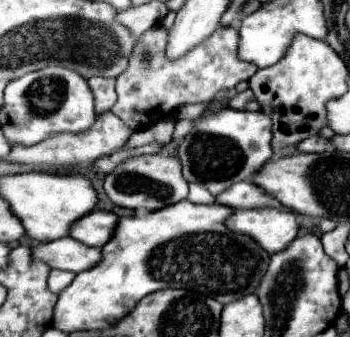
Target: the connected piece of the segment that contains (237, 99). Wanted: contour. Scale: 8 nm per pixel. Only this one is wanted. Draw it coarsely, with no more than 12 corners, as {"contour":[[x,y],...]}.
{"contour":[[250,89],[236,93],[230,99],[232,109],[260,111]]}

